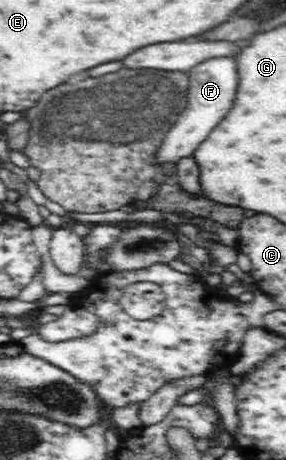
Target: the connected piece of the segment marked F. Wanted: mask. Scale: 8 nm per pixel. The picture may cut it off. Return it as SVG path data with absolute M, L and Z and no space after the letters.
M218 56L218 58L208 58L202 64L196 64L190 72L189 97L186 98L186 107L175 118L174 124L164 136L158 152L156 152L157 164L177 164L180 158L186 158L196 150L196 146L208 136L208 132L218 124L218 120L226 114L230 108L230 102L234 100L236 92L236 64L234 58L230 56Z

